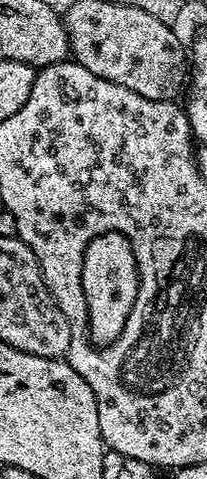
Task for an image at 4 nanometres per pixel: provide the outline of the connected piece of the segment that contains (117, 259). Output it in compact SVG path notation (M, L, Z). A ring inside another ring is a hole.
M101 233L83 250L81 287L85 297L87 334L92 345L105 347L119 337L134 306L139 280L134 252L122 233Z

